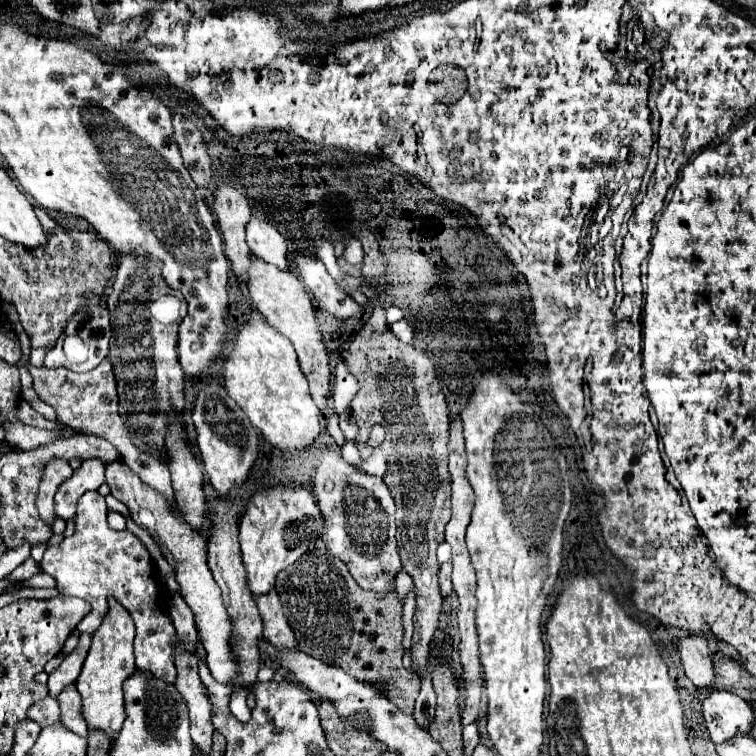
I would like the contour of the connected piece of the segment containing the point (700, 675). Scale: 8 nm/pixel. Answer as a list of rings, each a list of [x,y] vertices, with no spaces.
[[[680,634],[674,638],[674,642],[680,650],[680,660],[686,676],[698,688],[710,686],[714,680],[714,666],[712,666],[712,656],[708,652],[708,642],[702,636],[694,634]]]

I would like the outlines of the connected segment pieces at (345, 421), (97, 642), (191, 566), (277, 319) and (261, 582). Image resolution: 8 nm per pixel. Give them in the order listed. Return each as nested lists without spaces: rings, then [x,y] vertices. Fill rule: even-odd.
[[[346,410],[342,414],[339,414],[339,427],[346,440],[355,440],[358,433],[358,427],[350,410]]]
[[[110,598],[110,612],[104,618],[102,626],[98,628],[98,632],[94,632],[88,658],[84,662],[82,674],[76,680],[76,688],[82,696],[82,716],[88,724],[88,728],[104,732],[108,736],[110,744],[116,740],[116,736],[118,736],[118,732],[126,720],[122,684],[126,678],[130,678],[136,672],[132,642],[134,642],[132,618],[128,616],[126,610],[122,610],[118,606],[118,602],[114,602]]]
[[[124,462],[106,464],[106,484],[112,490],[112,496],[128,506],[132,520],[152,534],[152,538],[162,548],[166,560],[174,568],[176,580],[182,586],[182,596],[194,612],[198,632],[200,632],[204,648],[208,652],[210,674],[222,684],[232,684],[232,680],[238,672],[238,666],[236,666],[236,660],[232,654],[232,644],[230,644],[232,624],[230,624],[230,616],[224,608],[222,592],[220,592],[218,584],[214,582],[212,572],[206,564],[206,542],[204,542],[204,538],[172,512],[166,496],[162,496],[154,488],[146,486]]]
[[[252,258],[252,268],[250,268],[250,298],[252,304],[256,304],[256,310],[262,314],[262,318],[280,334],[284,334],[296,348],[300,368],[304,376],[310,382],[310,392],[312,398],[316,400],[318,408],[324,412],[328,408],[326,396],[330,392],[330,380],[332,380],[332,370],[330,370],[330,350],[324,344],[324,334],[320,328],[320,322],[316,318],[316,310],[312,304],[312,296],[302,284],[302,280],[294,272],[282,272],[276,266],[264,264],[258,258]]]
[[[278,486],[256,492],[248,502],[246,514],[240,524],[240,552],[252,596],[264,596],[266,592],[274,590],[276,574],[294,564],[304,552],[312,550],[322,532],[324,518],[310,488]]]

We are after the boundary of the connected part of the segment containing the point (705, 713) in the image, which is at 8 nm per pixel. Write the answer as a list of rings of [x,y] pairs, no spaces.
[[[712,690],[702,702],[702,718],[710,740],[720,744],[736,734],[750,734],[754,724],[752,708],[728,690]]]

